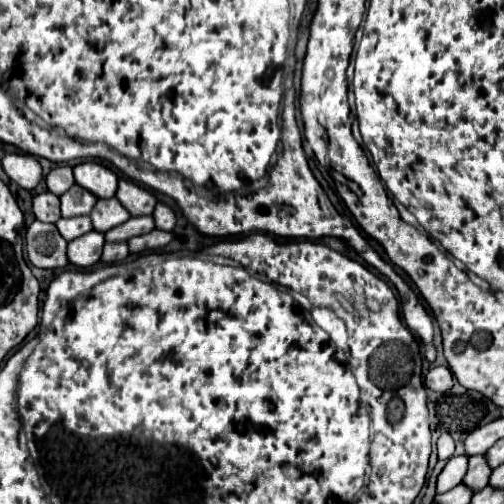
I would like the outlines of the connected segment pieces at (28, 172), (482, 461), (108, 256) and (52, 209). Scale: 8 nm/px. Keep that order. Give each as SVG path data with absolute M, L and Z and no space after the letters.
M9 153L3 157L3 171L21 189L33 191L41 181L41 165L35 157L25 153Z
M483 455L469 457L469 469L463 477L463 485L467 485L471 491L479 491L479 489L487 487L489 475L491 475L491 469L489 469L487 459Z
M105 243L103 255L101 255L101 263L105 263L105 265L121 263L127 255L129 255L127 243Z
M41 193L33 199L33 215L37 221L43 223L55 223L61 217L59 211L59 197L53 193Z

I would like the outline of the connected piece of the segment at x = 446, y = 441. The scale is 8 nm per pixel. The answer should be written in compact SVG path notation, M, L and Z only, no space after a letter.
M443 433L439 437L439 441L437 441L437 455L439 455L439 459L449 459L453 455L453 451L455 451L455 443L453 443L451 435Z

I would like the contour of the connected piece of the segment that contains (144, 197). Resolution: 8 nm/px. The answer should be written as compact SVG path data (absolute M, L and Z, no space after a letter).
M121 179L119 181L119 189L117 189L115 197L131 213L131 217L151 215L155 205L157 205L157 199L155 199L155 195L151 191L141 189L139 185L135 185L129 179Z

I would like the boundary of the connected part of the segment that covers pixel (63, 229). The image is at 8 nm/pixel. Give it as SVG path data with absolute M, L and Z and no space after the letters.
M89 217L59 219L59 221L55 223L55 227L59 229L59 233L61 233L61 237L63 237L65 241L73 241L73 239L77 239L77 237L81 237L81 235L85 235L85 233L89 233L89 231L93 229Z

